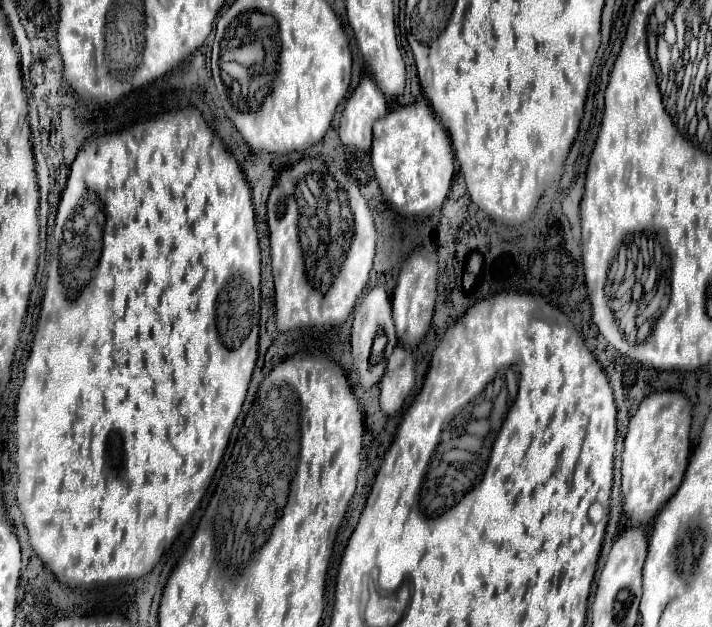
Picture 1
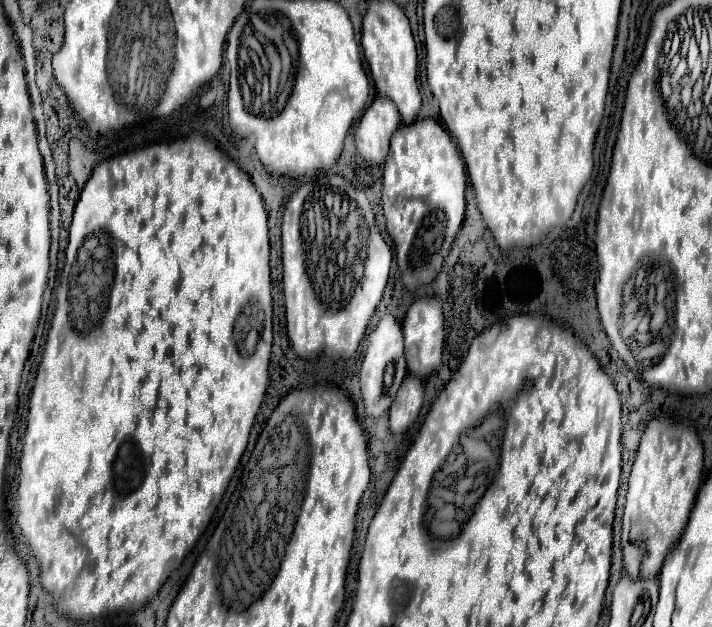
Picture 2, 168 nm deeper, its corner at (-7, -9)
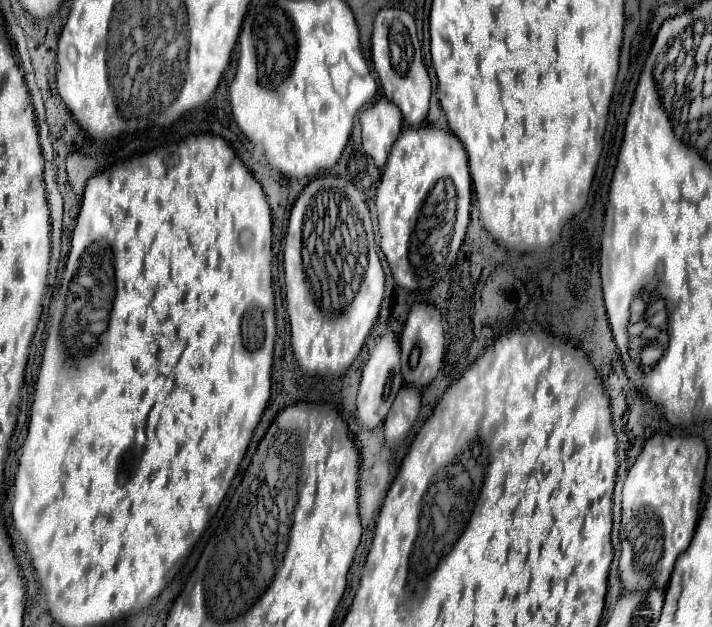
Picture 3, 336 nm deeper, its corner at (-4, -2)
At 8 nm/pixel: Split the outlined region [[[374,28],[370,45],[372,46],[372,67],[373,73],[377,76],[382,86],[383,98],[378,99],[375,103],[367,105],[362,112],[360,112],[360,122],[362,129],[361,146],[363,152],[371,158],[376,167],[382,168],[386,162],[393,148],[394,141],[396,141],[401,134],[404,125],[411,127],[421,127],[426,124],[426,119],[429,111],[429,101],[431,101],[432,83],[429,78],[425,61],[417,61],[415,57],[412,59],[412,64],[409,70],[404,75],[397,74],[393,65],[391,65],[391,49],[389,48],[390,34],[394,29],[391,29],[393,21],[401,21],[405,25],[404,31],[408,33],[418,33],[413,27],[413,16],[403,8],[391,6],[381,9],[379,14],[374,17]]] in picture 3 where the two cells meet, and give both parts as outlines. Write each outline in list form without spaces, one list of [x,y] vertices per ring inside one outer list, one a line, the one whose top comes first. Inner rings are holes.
[[[391,6],[388,8],[381,9],[379,14],[374,17],[374,28],[372,39],[370,45],[372,46],[372,67],[373,73],[377,76],[377,81],[379,81],[382,86],[383,97],[387,100],[397,105],[400,109],[404,124],[411,127],[421,127],[426,124],[426,119],[429,111],[429,101],[431,101],[432,83],[429,78],[429,73],[427,67],[425,67],[425,61],[417,61],[415,57],[412,59],[412,64],[409,70],[404,75],[397,74],[393,65],[391,65],[391,49],[389,48],[390,34],[393,33],[394,29],[391,29],[393,21],[401,21],[405,25],[404,31],[408,33],[418,33],[413,27],[413,16],[408,11],[403,10],[403,8],[397,8]]]
[[[387,98],[378,99],[367,105],[359,114],[363,152],[371,158],[376,167],[382,168],[401,134],[404,120],[400,109]]]

